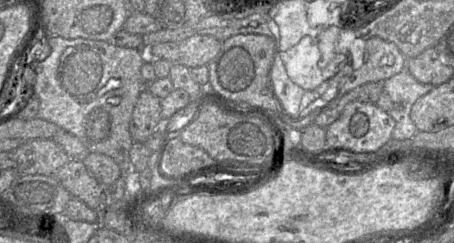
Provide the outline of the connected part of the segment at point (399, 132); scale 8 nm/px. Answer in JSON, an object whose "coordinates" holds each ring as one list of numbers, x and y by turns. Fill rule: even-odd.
{"coordinates":[[405,67,400,73,383,82,383,90,392,101,392,109,387,112,394,120,392,139,411,139,418,132,410,117,413,104,434,88,431,84,418,82]]}

